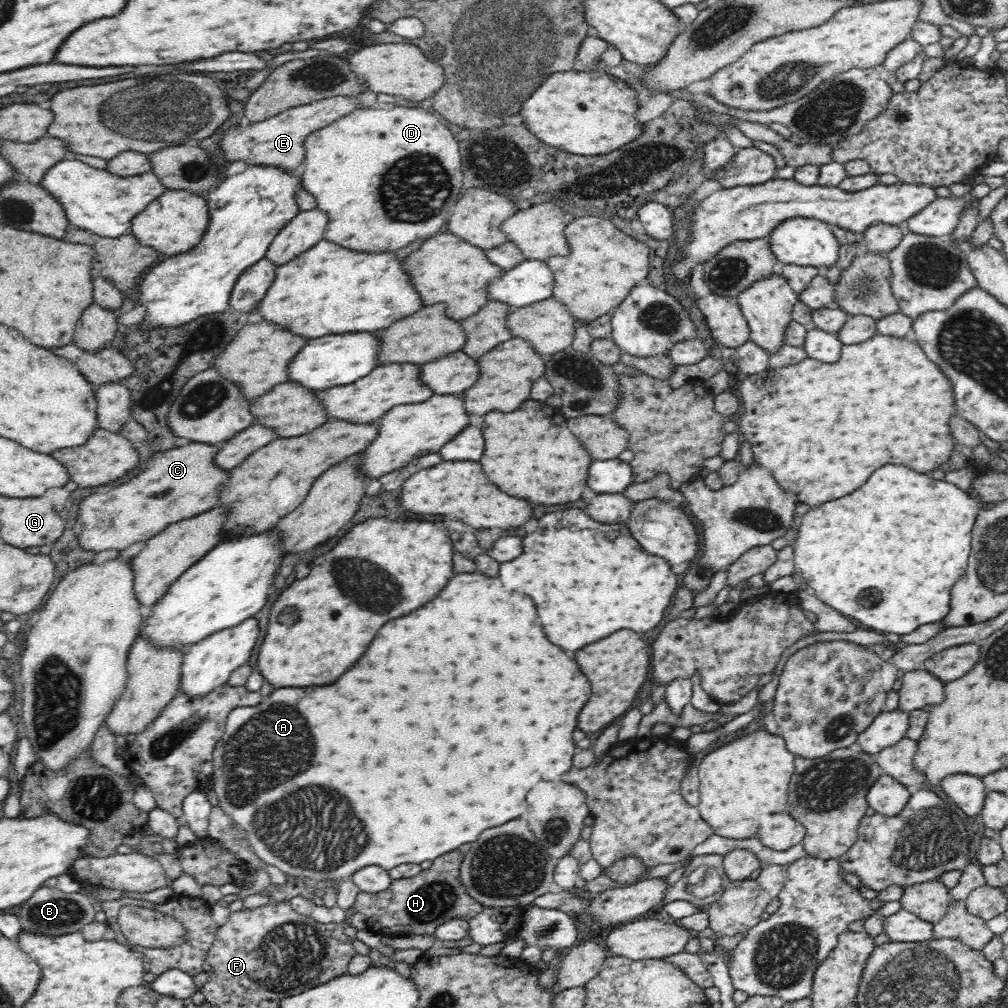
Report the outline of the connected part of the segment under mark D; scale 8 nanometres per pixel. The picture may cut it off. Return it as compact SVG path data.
M378 106L356 109L320 130L304 145L306 158L299 174L302 185L314 195L318 209L330 217L323 238L360 252L386 252L408 246L418 238L440 234L450 208L460 200L462 164L460 148L452 131L424 108Z

